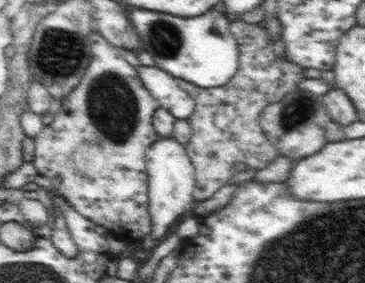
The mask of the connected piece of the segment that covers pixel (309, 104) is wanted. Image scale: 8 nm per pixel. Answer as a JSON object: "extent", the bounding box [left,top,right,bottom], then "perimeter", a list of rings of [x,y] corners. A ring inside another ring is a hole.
{"extent":[258,89,331,161],"perimeter":[[[296,89],[286,94],[282,100],[264,107],[264,112],[258,118],[260,126],[267,140],[275,145],[280,154],[296,161],[324,148],[327,143],[324,126],[331,118],[321,97],[304,89]]]}

